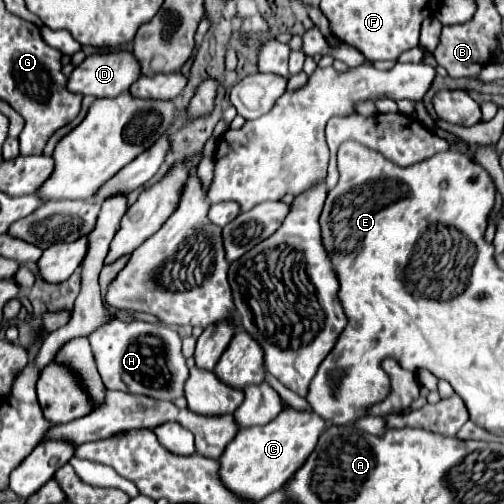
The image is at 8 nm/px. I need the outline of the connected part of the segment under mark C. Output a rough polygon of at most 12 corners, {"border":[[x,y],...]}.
{"border":[[291,406],[241,428],[219,460],[227,488],[253,502],[315,450],[325,422]]}

